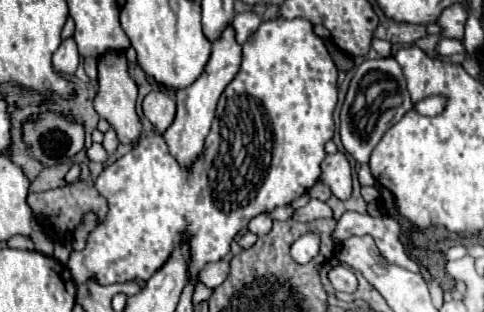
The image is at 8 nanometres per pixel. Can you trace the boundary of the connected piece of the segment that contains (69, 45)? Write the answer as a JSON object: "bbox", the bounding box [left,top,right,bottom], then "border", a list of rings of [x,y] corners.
{"bbox":[52,38,80,74],"border":[[[74,38],[62,40],[60,48],[54,52],[54,58],[52,58],[54,68],[62,74],[74,74],[76,68],[78,68],[78,62],[80,62],[80,54],[76,50]]]}

